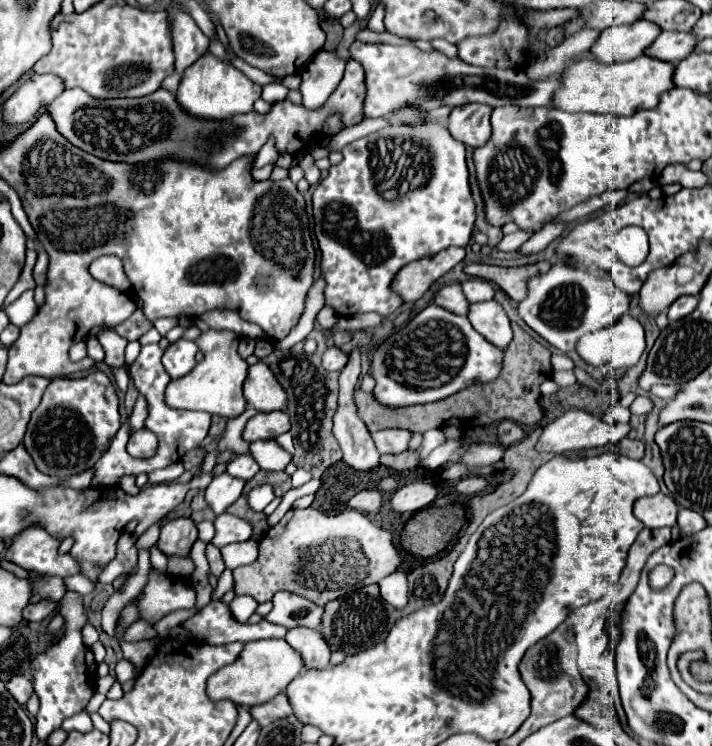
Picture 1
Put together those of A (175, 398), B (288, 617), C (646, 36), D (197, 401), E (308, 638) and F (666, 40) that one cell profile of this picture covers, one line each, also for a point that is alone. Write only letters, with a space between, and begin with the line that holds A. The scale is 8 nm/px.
A D
B
C
E
F

